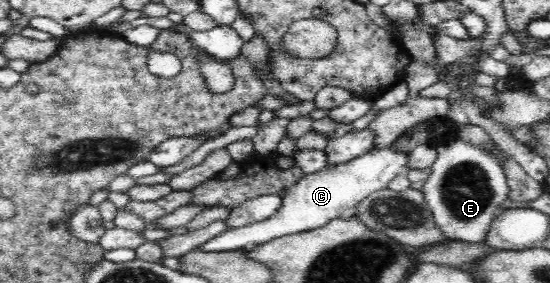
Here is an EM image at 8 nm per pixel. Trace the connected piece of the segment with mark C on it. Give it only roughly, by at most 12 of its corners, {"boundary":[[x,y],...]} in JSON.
{"boundary":[[370,151],[304,174],[264,221],[196,247],[248,252],[317,229],[404,172],[408,153]]}

